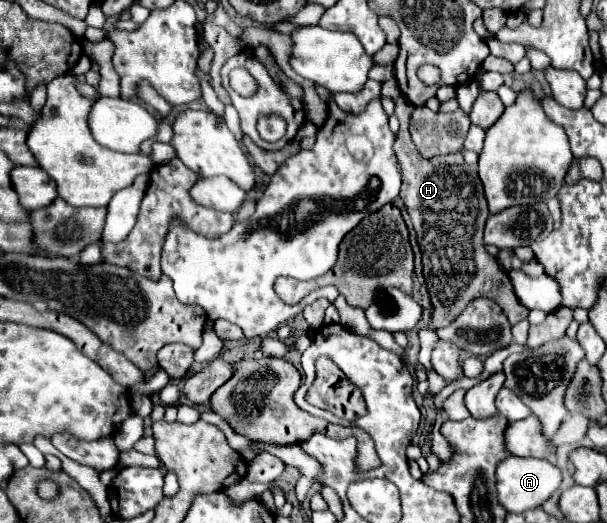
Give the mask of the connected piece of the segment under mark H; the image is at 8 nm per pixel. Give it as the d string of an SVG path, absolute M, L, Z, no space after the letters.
M404 96L396 98L396 116L400 120L400 130L396 134L394 154L398 158L398 168L402 174L400 198L410 214L422 252L424 278L434 308L434 328L448 326L464 310L464 304L476 296L488 296L500 304L510 324L524 320L528 316L528 310L522 308L516 300L508 274L500 268L498 260L484 250L482 230L490 212L476 168L464 162L462 150L432 160L422 158L410 138L408 126L412 114L410 104L404 100Z

